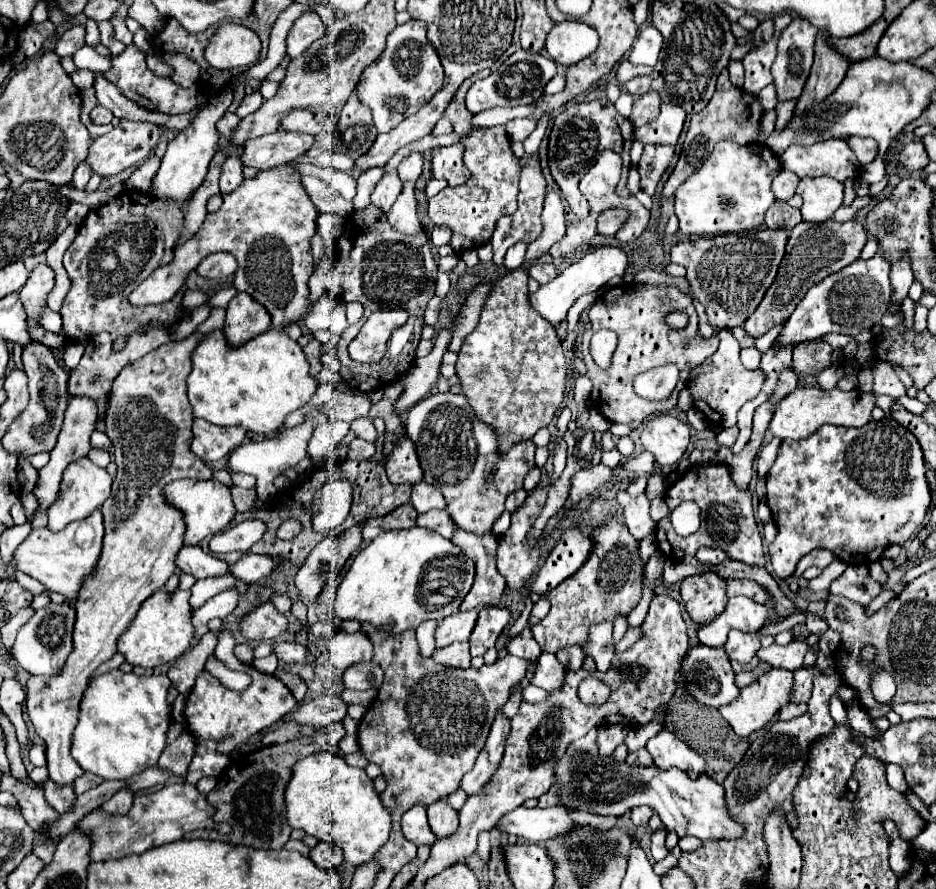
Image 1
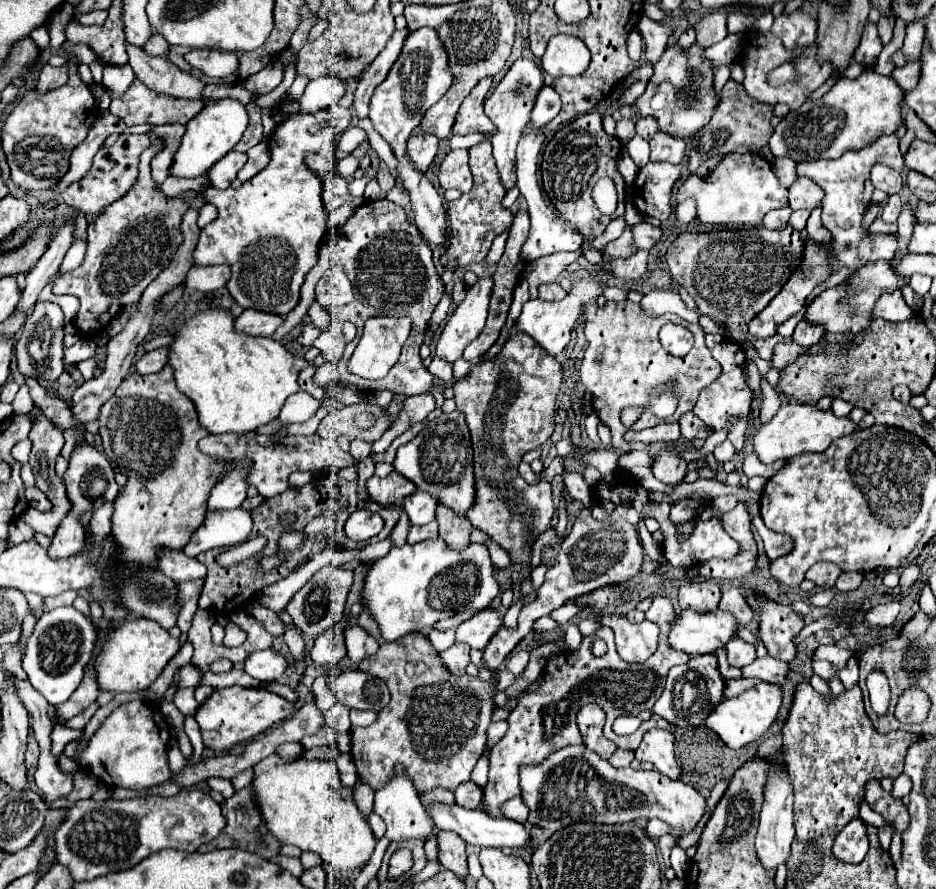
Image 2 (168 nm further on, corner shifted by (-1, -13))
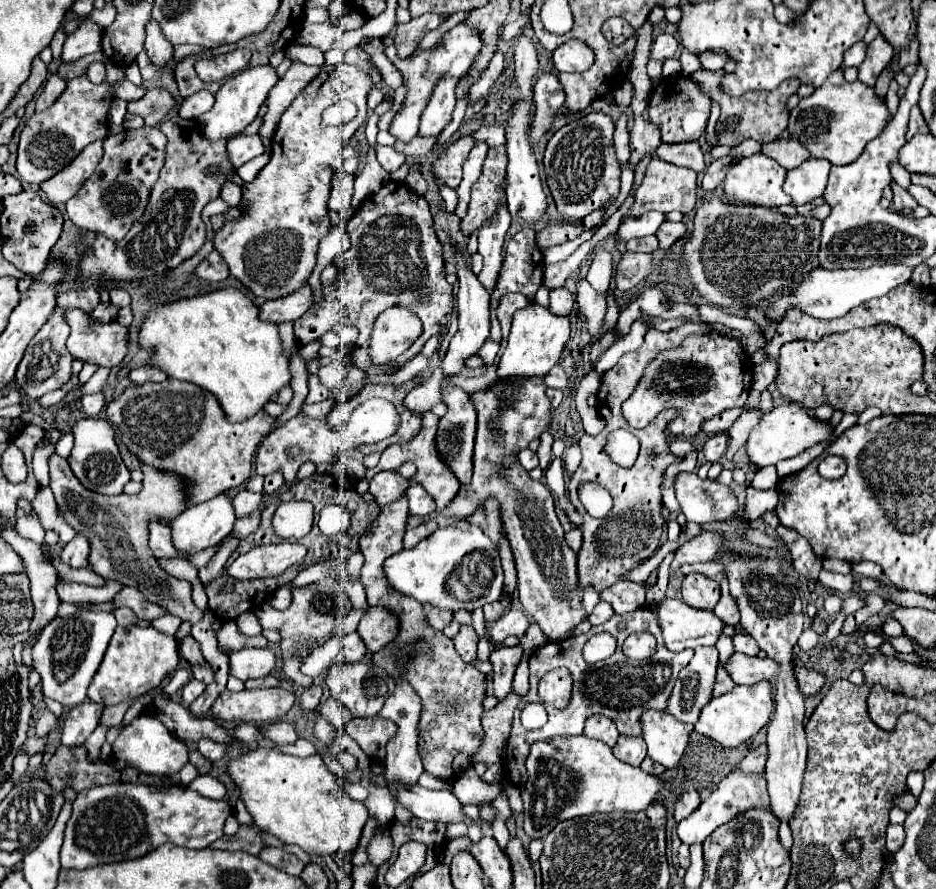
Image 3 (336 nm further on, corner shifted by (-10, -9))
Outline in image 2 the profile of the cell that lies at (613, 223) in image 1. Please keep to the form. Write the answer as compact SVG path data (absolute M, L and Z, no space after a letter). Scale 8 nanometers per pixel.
M646 221L632 225L632 237L634 237L636 249L650 249L660 239L660 235L662 235L660 227L654 227Z

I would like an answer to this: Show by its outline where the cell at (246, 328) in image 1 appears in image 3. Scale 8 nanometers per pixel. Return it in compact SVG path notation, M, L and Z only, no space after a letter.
M303 285L303 289L297 289L297 293L291 293L289 297L265 301L261 305L261 317L265 321L273 321L273 323L295 321L311 305L313 305L313 289L309 285Z

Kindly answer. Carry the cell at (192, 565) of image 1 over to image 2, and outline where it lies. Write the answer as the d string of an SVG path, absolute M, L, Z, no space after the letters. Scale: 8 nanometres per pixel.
M164 551L160 555L160 571L174 583L196 581L206 577L206 565L202 565L194 557L188 557L184 551Z

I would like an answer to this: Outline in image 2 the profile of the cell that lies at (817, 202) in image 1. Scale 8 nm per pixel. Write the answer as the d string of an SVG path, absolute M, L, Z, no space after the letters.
M798 177L788 191L790 191L790 207L794 211L796 209L812 211L818 205L822 205L822 197L824 197L822 189L814 181L810 181L806 177Z

